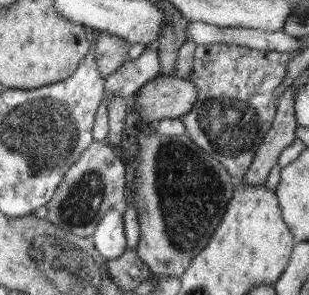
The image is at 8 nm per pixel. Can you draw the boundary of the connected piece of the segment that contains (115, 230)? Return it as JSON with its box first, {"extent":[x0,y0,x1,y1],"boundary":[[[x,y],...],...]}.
{"extent":[90,210,126,260],"boundary":[[[117,210],[107,211],[99,221],[90,240],[107,260],[116,259],[126,249],[124,218]]]}

